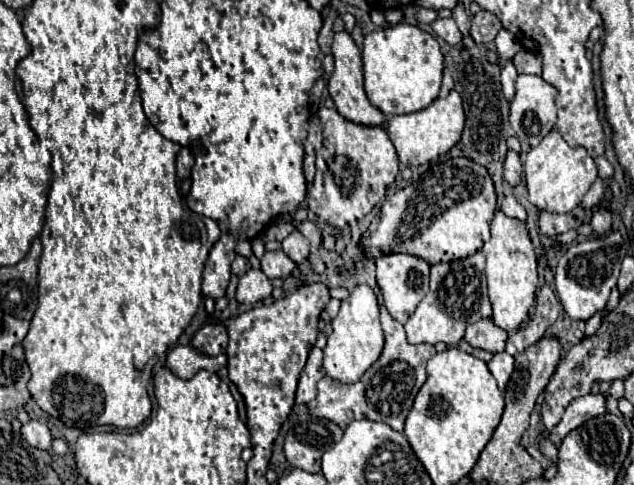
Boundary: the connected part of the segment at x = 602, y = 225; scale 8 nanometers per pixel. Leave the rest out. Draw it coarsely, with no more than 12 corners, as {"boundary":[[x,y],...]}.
{"boundary":[[596,208],[592,228],[596,234],[608,234],[612,216],[606,208]]}

